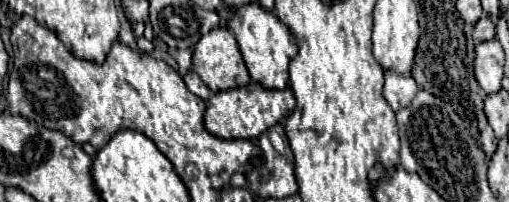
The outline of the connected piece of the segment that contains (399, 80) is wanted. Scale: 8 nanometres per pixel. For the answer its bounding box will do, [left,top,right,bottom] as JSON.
[384,71,418,111]

